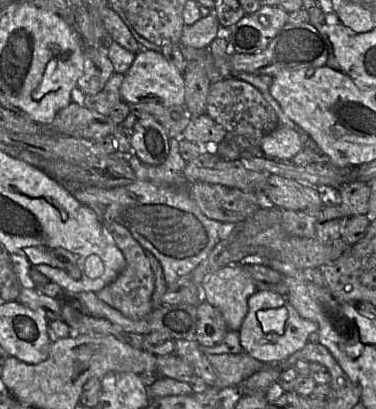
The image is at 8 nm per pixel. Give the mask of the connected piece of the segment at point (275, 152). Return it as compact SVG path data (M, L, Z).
M283 125L266 134L259 146L264 155L284 160L291 160L304 148L298 133Z

